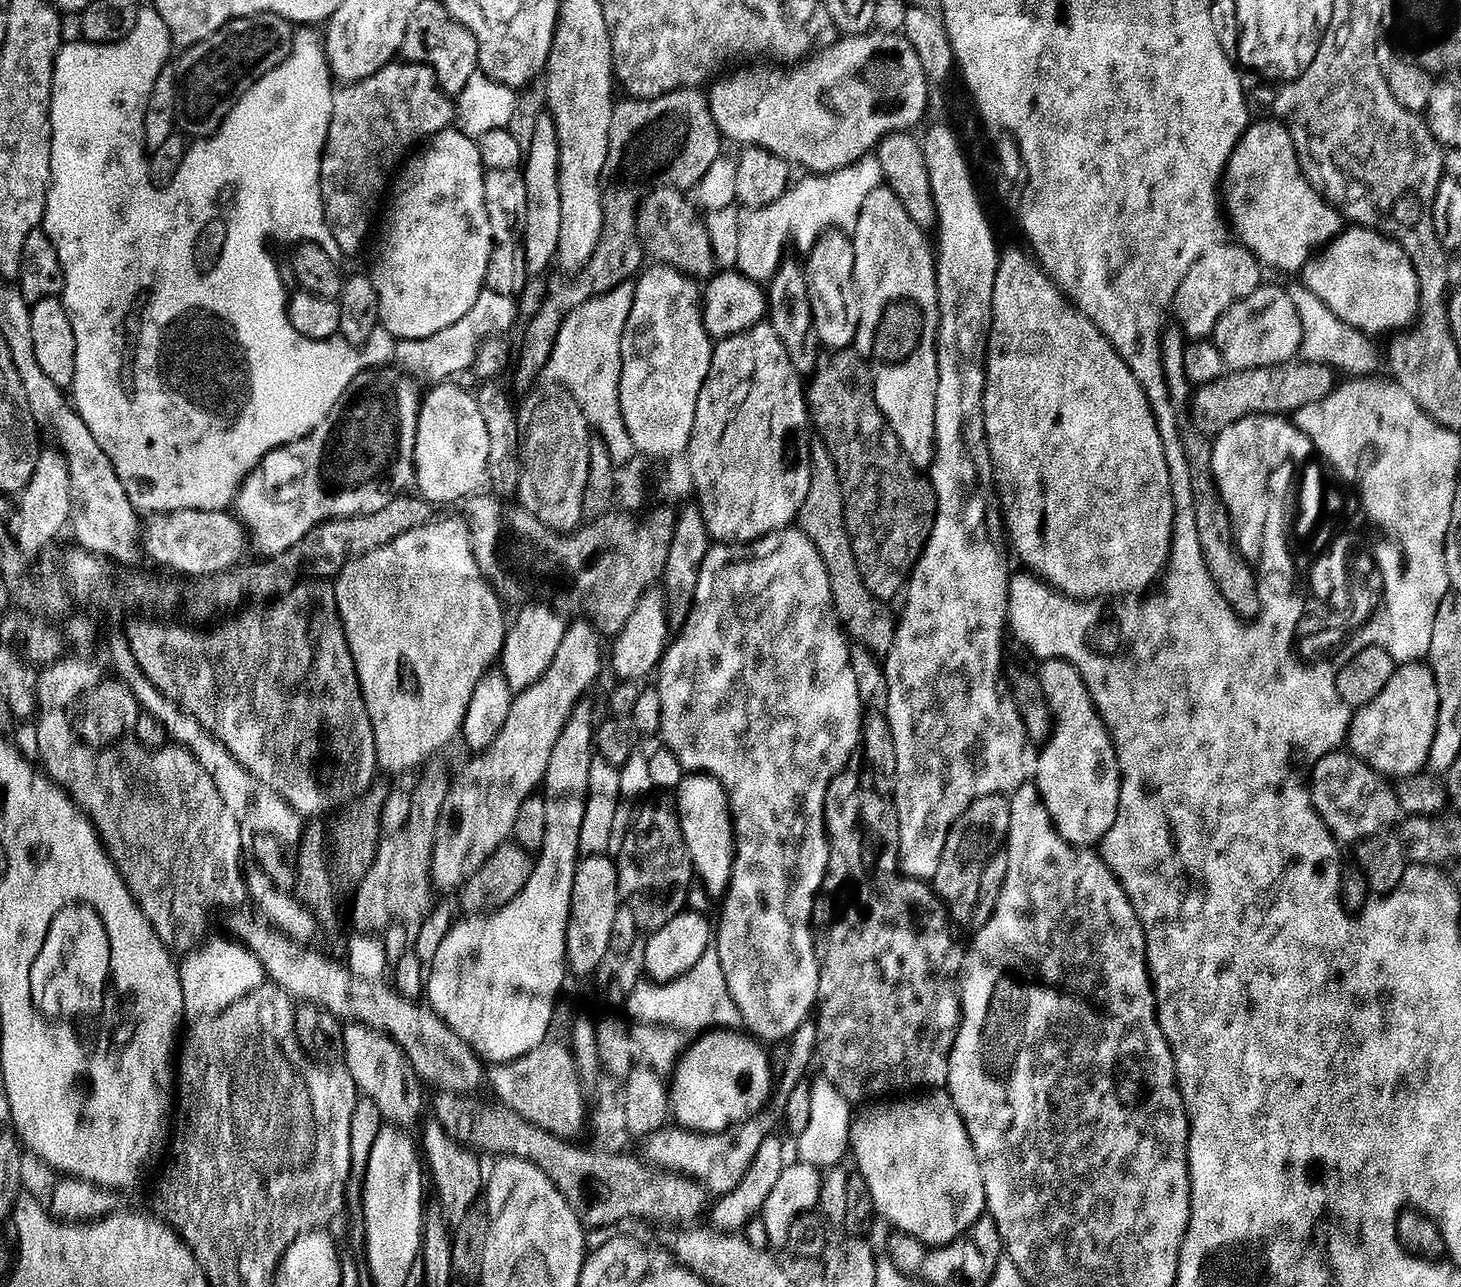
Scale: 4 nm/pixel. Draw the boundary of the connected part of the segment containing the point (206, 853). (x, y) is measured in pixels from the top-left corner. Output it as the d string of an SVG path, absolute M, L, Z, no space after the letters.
M67 711L60 712L45 712L35 721L35 726L38 730L38 750L40 751L39 763L42 765L43 771L55 782L58 787L63 788L65 792L71 796L73 802L80 807L81 812L87 814L88 819L91 820L92 825L96 828L97 834L100 836L100 841L103 842L105 850L108 852L108 857L116 863L116 868L120 872L120 876L126 882L126 886L130 890L130 894L135 898L137 906L142 910L142 914L150 922L150 926L158 934L158 938L164 945L167 946L169 952L173 954L187 954L200 947L201 944L205 943L206 937L209 935L208 923L212 920L212 911L215 908L228 908L227 910L236 910L241 906L240 904L249 903L248 884L245 876L245 864L244 864L244 852L246 856L246 832L245 829L241 828L238 818L234 818L234 814L230 814L229 808L226 806L226 802L222 802L222 794L218 794L218 786L214 786L214 778L210 778L210 774L206 774L206 770L197 762L193 757L192 753L187 748L181 748L179 746L169 746L167 748L160 748L157 752L150 751L149 748L144 748L141 744L135 742L121 742L115 746L109 746L107 748L93 748L91 744L84 743L76 731L72 729L72 718Z

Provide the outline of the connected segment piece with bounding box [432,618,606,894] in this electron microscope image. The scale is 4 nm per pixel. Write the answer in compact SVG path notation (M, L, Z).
M587 619L568 624L566 638L562 638L562 647L557 657L550 664L550 670L534 686L519 693L510 706L510 718L506 718L506 726L502 726L502 734L494 738L494 742L479 754L473 755L472 761L464 768L460 777L451 781L451 792L447 807L456 811L456 829L440 834L433 852L432 883L441 892L459 893L474 874L489 860L513 835L515 819L522 804L537 791L536 788L545 783L550 766L550 754L554 754L554 746L558 746L558 738L562 738L562 730L566 730L566 722L574 709L582 703L584 696L596 684L600 671L606 668L606 644L592 622Z

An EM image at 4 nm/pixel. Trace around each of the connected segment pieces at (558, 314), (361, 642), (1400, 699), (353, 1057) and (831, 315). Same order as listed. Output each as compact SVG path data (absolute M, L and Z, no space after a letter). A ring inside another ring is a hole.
M682 88L653 100L624 98L617 103L610 130L610 175L604 190L604 230L600 245L583 272L564 278L568 280L551 281L548 296L542 307L535 309L536 317L529 322L520 348L520 365L516 368L518 387L531 389L531 384L543 377L564 319L578 306L641 275L646 253L636 225L637 212L653 189L695 189L710 166L722 156L720 128L714 122L709 97L702 93L694 88Z
M448 516L445 520L433 518L429 524L418 526L406 534L392 540L386 546L366 554L362 558L352 560L335 577L336 601L340 611L340 620L344 623L344 633L350 646L350 654L356 663L356 673L360 679L360 689L366 702L366 710L370 714L370 722L374 726L376 739L376 763L379 771L408 772L411 768L427 765L435 752L440 752L452 739L461 735L466 718L466 710L470 706L470 698L474 698L474 690L482 678L493 671L494 665L500 659L504 650L504 637L506 635L506 620L504 624L504 608L501 597L495 588L484 578L478 562L474 558L472 540L468 522L463 518Z
M1400 683L1388 684L1376 700L1365 704L1352 718L1354 740L1356 736L1360 743L1359 751L1372 769L1385 778L1421 775L1428 768L1428 759L1438 730L1440 709L1432 705L1437 693L1432 690L1424 692L1420 684Z
M349 1023L344 1030L343 1063L346 1071L354 1078L357 1089L365 1097L374 1100L375 1111L381 1112L388 1119L389 1125L400 1130L412 1130L408 1128L421 1123L425 1085L416 1075L414 1066L406 1058L404 1051L392 1041L391 1036L375 1032L365 1024Z
M844 230L824 233L807 260L806 271L817 338L825 349L848 347L851 349L855 345L863 314L863 306L860 304L859 290L854 274L856 245L853 237Z

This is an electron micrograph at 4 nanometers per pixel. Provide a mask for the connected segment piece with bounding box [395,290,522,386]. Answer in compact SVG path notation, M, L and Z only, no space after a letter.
M491 290L480 293L478 302L462 318L462 322L454 322L454 326L446 326L442 334L434 334L425 340L402 340L395 346L396 356L401 360L403 371L421 385L435 386L456 378L459 372L473 367L476 355L484 341L489 338L500 338L516 324L516 319L522 315L522 309L515 299L506 294L498 294Z

